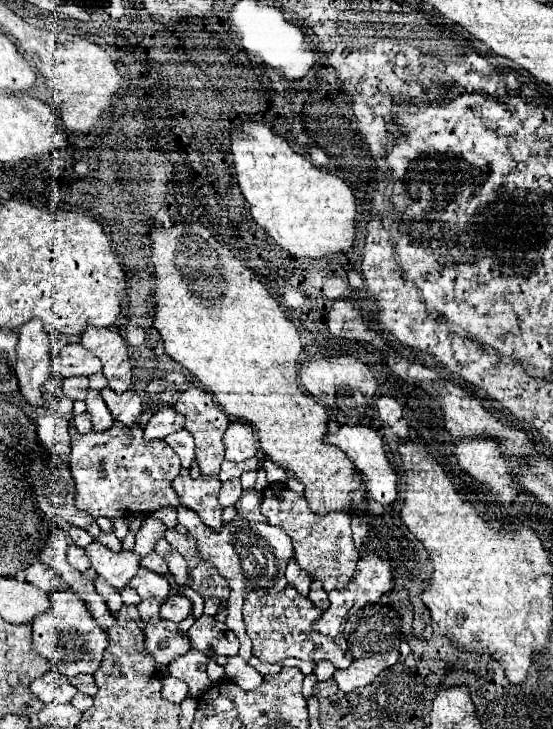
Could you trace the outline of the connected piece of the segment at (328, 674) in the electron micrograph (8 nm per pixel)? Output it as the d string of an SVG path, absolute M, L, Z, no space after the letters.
M320 660L320 662L316 662L316 666L314 666L314 674L316 674L318 680L328 680L328 678L332 678L334 670L336 670L336 668L334 668L328 660Z

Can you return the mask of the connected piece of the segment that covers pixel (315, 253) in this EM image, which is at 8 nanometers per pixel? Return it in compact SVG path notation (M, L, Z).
M242 120L240 126L230 130L230 150L234 154L238 186L244 198L250 202L251 215L276 244L286 248L292 256L304 258L320 258L352 248L356 200L352 190L338 176L316 168L308 158L296 154L282 136L274 134L264 122L256 120Z

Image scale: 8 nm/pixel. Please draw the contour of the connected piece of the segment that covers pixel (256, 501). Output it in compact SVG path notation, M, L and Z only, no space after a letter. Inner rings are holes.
M244 490L240 500L236 502L236 510L238 516L242 520L252 520L252 522L266 522L266 516L260 514L260 502L262 502L262 494L256 490Z

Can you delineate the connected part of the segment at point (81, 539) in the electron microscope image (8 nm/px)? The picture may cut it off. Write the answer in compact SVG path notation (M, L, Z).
M70 526L68 534L70 534L70 538L74 540L74 544L76 544L76 546L80 546L80 548L86 548L86 546L92 542L92 536L90 536L86 530L82 530L82 528Z

